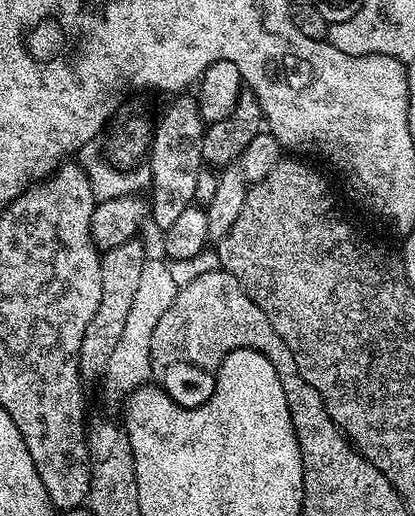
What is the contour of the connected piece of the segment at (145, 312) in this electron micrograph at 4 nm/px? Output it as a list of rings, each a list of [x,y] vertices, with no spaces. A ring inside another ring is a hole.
[[[147,258],[141,272],[141,279],[137,284],[137,291],[134,294],[133,306],[130,307],[129,316],[126,318],[125,329],[122,330],[121,338],[114,347],[107,363],[107,371],[104,373],[102,384],[110,393],[125,396],[151,380],[152,360],[154,354],[150,342],[154,335],[154,328],[162,314],[174,303],[177,297],[179,285],[174,282],[171,276],[168,263],[158,259]]]

